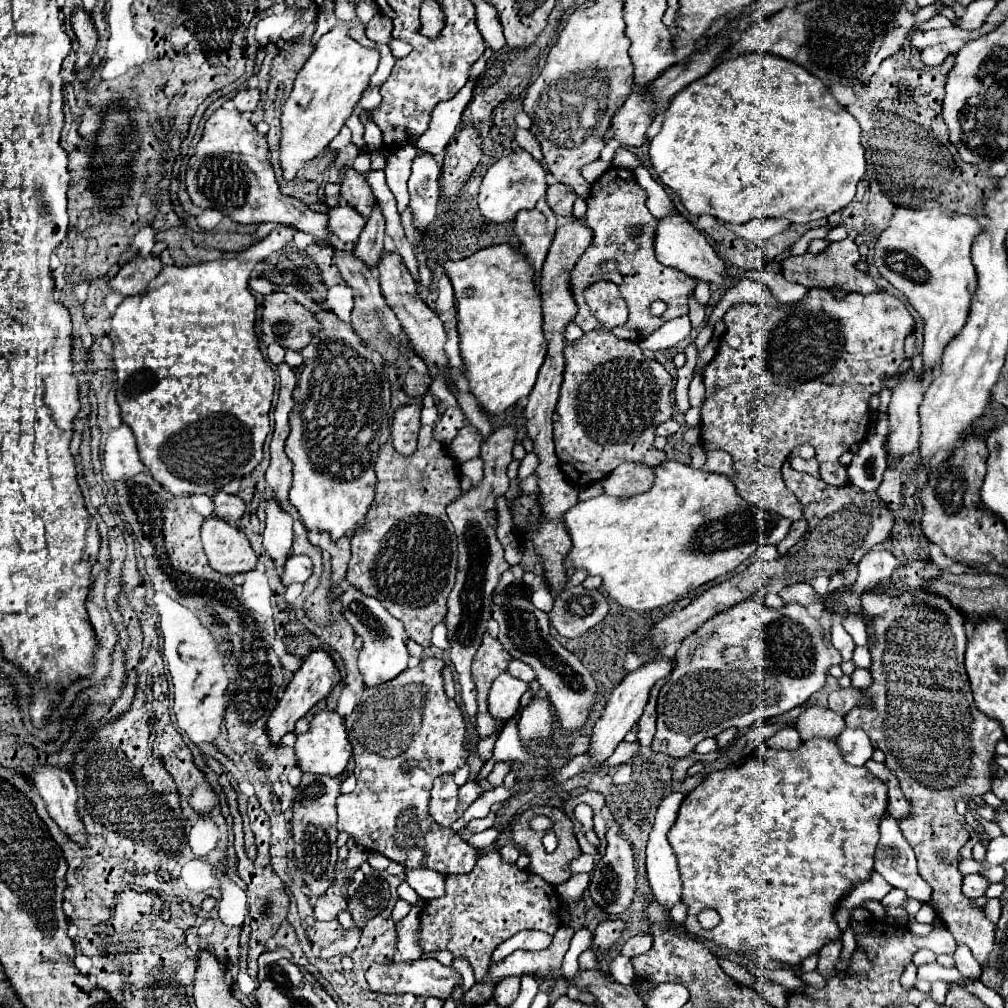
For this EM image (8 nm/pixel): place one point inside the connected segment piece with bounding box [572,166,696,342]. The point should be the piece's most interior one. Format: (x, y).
(617, 203)

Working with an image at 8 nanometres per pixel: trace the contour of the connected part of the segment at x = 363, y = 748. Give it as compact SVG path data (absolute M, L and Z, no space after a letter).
M428 658L428 660L420 660L418 666L414 668L408 668L406 672L402 672L398 678L382 684L382 686L374 686L374 688L366 688L358 706L354 708L354 712L346 718L346 730L348 730L348 740L352 744L352 756L354 756L354 762L356 762L356 768L354 768L354 776L356 776L356 788L354 792L350 794L340 794L338 800L336 800L336 810L338 810L338 830L340 832L346 832L348 836L352 836L356 840L356 844L368 848L370 852L380 852L384 854L386 858L390 858L392 862L398 862L402 864L404 868L412 870L412 868L430 868L430 870L436 870L444 876L448 874L466 874L474 868L478 856L480 856L480 850L472 848L470 844L466 844L456 832L452 832L450 828L442 828L434 822L434 818L430 818L430 812L428 812L428 802L430 802L430 790L432 790L432 782L434 778L442 776L442 774L452 774L456 768L464 766L466 760L468 760L468 734L466 734L466 722L464 722L464 716L462 716L462 710L458 708L458 704L454 700L450 700L446 696L446 690L444 690L444 678L442 678L442 670L444 670L444 662L438 660L438 658Z

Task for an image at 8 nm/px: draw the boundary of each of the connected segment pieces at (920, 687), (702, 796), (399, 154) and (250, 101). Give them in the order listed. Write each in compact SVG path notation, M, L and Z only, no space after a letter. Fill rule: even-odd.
M916 560L916 562L906 562L906 564L900 564L900 578L898 580L888 580L888 582L880 582L876 588L868 590L862 594L862 616L866 618L866 628L868 628L868 644L870 644L870 654L872 654L872 666L870 666L870 674L874 678L874 682L864 688L862 692L870 696L872 700L872 706L866 708L866 706L854 706L848 714L846 714L846 726L848 728L862 728L868 738L872 740L872 746L874 748L880 748L884 754L886 754L886 760L884 764L896 774L896 778L900 780L900 786L902 786L902 792L904 796L908 798L910 806L912 806L912 812L908 818L902 818L900 824L900 830L904 834L904 838L910 842L910 846L914 848L916 852L916 858L918 858L918 870L920 870L920 876L932 886L934 890L934 898L932 898L932 906L938 914L938 918L942 922L946 922L946 928L956 936L956 942L964 942L974 958L984 964L984 960L988 960L988 954L994 946L994 924L984 916L982 908L974 908L972 906L972 900L968 900L964 894L960 894L960 886L962 886L962 876L958 872L958 850L968 842L968 832L964 830L964 818L956 812L956 802L960 798L974 798L978 794L984 794L992 788L992 776L990 776L990 764L994 760L994 746L1000 738L1004 738L1004 732L1002 732L1002 726L998 722L994 722L992 718L988 718L986 714L982 714L976 704L974 704L974 698L972 698L972 690L970 690L970 682L968 682L968 676L966 676L966 668L964 668L964 650L966 650L966 632L964 632L964 614L962 610L954 610L954 606L950 606L950 602L946 602L946 598L934 594L934 592L928 592L926 586L934 580L934 578L940 578L942 570L930 562L930 560ZM904 586L912 586L912 590L906 590L904 594L894 594L894 588L904 588Z
M808 740L802 742L802 746L794 750L774 750L774 748L760 748L754 750L750 756L744 758L740 766L726 768L712 772L704 778L704 782L692 790L678 810L678 818L668 832L668 842L674 848L678 856L678 870L682 876L682 902L688 906L688 920L684 922L686 930L704 940L714 940L718 946L724 946L736 954L752 954L752 956L768 956L770 960L782 962L782 964L798 964L804 958L820 952L822 946L832 942L834 938L840 938L840 930L834 922L834 910L838 908L840 900L852 892L852 888L864 880L868 880L872 868L874 868L874 850L878 844L878 824L886 816L886 786L884 782L878 782L866 768L854 768L842 760L842 754L834 740ZM712 908L720 914L720 924L712 930L704 930L698 922L698 912Z
M410 144L398 148L394 154L388 156L388 166L384 170L388 186L390 186L392 194L396 196L396 205L399 214L408 208L406 182L410 178L410 162L414 160L414 154L418 154L418 150L414 146L410 146Z
M240 90L234 96L234 104L240 112L254 112L260 102L260 90Z

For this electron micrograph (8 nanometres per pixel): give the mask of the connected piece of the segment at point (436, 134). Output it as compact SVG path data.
M478 78L468 80L466 86L454 98L434 106L434 110L430 112L430 126L416 142L418 150L422 150L424 154L434 154L436 158L442 156L446 144L450 142L450 138L454 136L454 132L460 124L460 116L462 116L464 108L472 100L472 90L474 90L476 82L478 82Z

